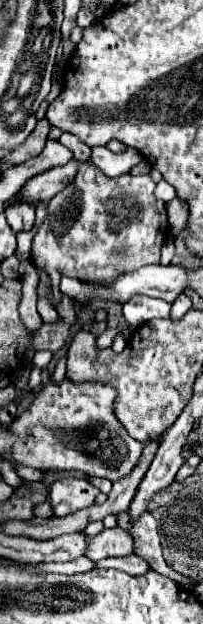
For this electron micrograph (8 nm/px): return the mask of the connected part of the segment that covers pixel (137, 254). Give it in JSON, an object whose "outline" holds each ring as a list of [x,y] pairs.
{"outline":[[[90,160],[80,162],[74,180],[46,202],[48,216],[32,240],[30,260],[50,278],[54,308],[62,298],[60,278],[70,276],[86,282],[110,282],[122,272],[144,264],[160,264],[160,248],[168,234],[168,216],[162,200],[154,198],[150,176],[124,174],[110,178]]]}

